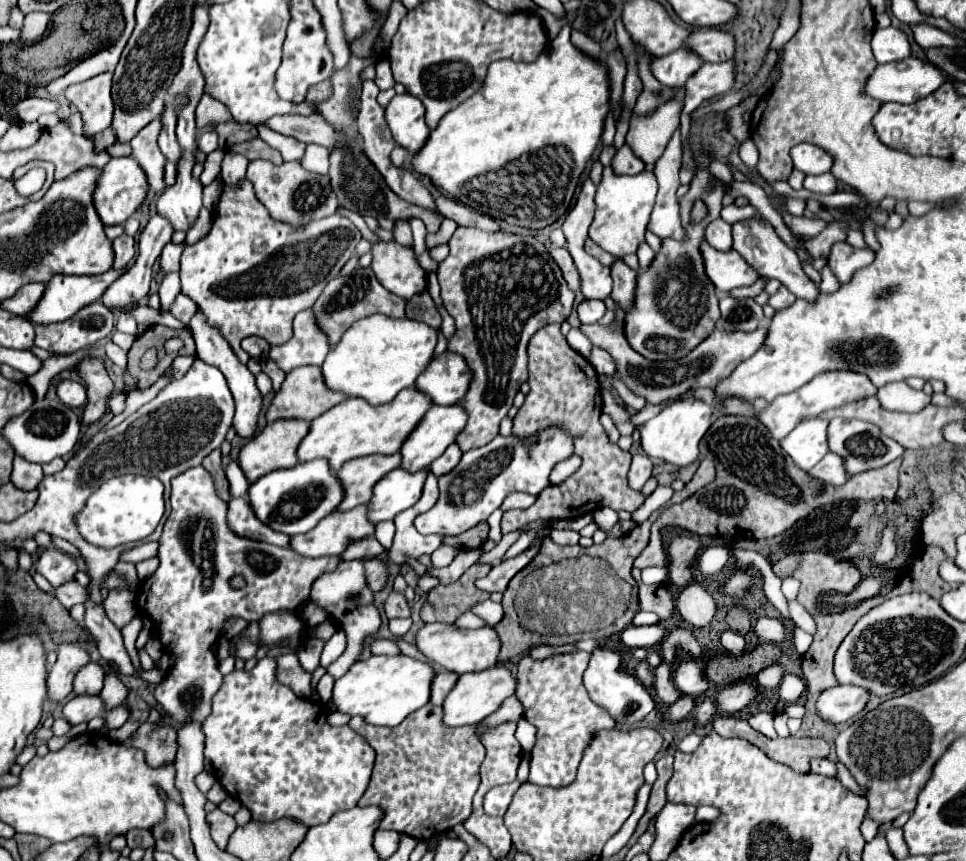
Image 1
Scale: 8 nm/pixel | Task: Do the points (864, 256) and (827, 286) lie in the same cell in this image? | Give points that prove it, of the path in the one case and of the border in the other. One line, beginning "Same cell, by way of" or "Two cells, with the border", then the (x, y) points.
Two cells, with the border (827, 263), (829, 264), (829, 267), (831, 267), (832, 272), (838, 277), (838, 280), (841, 282), (841, 284)

